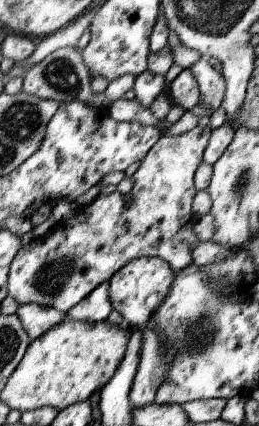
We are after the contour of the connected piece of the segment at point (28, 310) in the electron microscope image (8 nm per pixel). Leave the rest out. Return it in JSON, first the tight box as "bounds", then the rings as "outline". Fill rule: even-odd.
{"bounds":[16,304,67,340],"outline":[[[36,304],[20,305],[16,315],[21,319],[31,340],[38,339],[67,318],[67,313],[64,311]]]}

